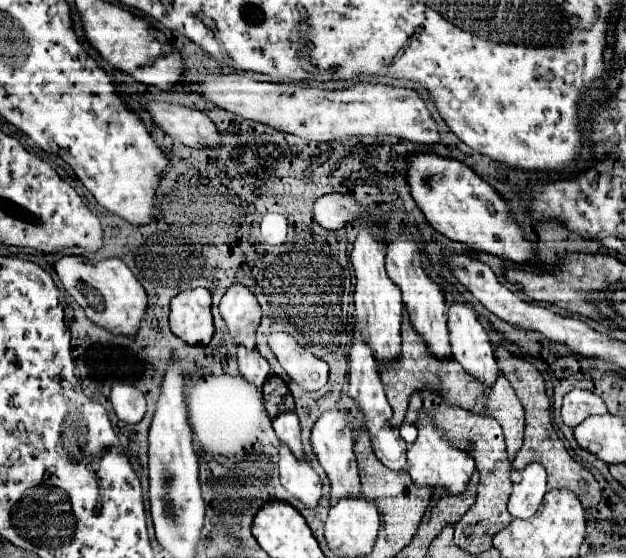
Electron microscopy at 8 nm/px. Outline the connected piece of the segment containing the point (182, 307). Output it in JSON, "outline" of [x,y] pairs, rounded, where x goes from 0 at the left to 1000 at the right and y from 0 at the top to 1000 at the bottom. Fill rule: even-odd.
{"outline":[[[315,514],[289,522],[273,536],[270,561],[273,593],[302,618],[331,618],[340,604],[337,568],[337,525]]]}

